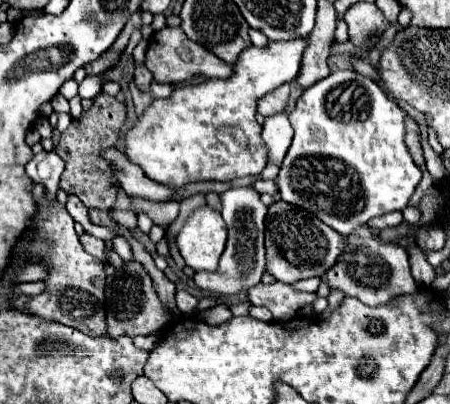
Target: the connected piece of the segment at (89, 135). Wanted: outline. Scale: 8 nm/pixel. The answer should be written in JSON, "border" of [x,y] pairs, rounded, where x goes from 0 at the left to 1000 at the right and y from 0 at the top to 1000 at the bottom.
{"border":[[[220,233],[198,272],[184,277],[176,297],[162,297],[158,312],[136,332],[131,356],[122,361],[122,376],[144,396],[144,426],[136,436],[136,465],[149,480],[171,480],[176,495],[193,515],[220,515],[220,520],[247,520],[260,495],[264,446],[256,436],[256,421],[247,416],[247,401],[238,401],[224,386],[224,371],[256,366],[264,347],[264,327],[282,297],[282,267],[273,252],[264,252],[251,238]]]}

